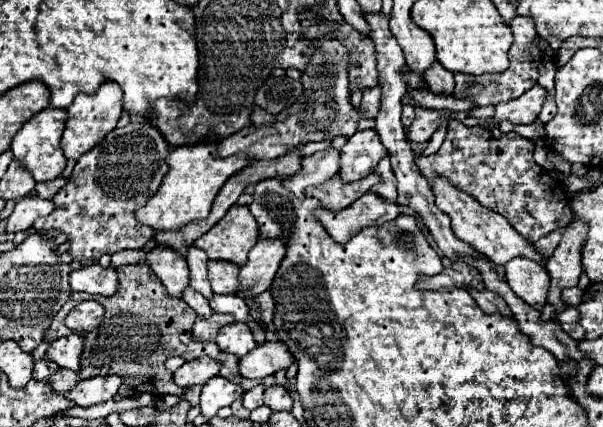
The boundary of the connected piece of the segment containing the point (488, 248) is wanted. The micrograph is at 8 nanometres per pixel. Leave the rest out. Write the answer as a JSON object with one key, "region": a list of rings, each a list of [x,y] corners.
{"region":[[[436,176],[430,186],[432,186],[434,198],[436,198],[436,206],[452,218],[454,234],[460,240],[464,240],[470,246],[474,246],[476,250],[480,250],[484,256],[488,256],[494,264],[502,264],[504,266],[506,262],[510,262],[516,256],[538,260],[540,264],[544,264],[544,260],[534,250],[534,246],[526,238],[522,238],[520,234],[516,234],[516,230],[512,230],[512,226],[506,222],[504,216],[500,216],[500,214],[496,214],[492,210],[486,210],[484,206],[480,206],[480,202],[470,198],[466,192],[458,190],[456,186],[452,186],[448,182],[448,178],[444,178],[444,176]]]}

